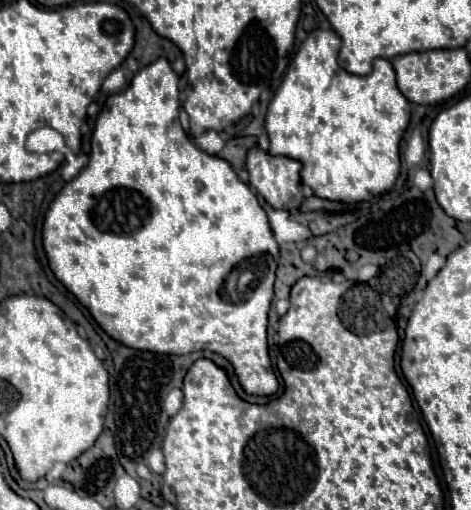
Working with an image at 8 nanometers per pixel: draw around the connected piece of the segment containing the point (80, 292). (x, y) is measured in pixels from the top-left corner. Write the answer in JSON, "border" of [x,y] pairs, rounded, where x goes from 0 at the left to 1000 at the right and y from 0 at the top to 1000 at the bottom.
{"border":[[[340,114],[323,122],[318,129],[301,133],[276,161],[276,169],[242,188],[234,188],[204,235],[204,251],[195,263],[195,298],[191,318],[183,329],[149,353],[132,376],[119,384],[119,392],[106,400],[98,427],[93,427],[93,451],[89,451],[89,475],[102,502],[102,518],[119,545],[191,608],[200,627],[251,671],[314,686],[331,694],[399,694],[416,686],[450,686],[476,702],[484,702],[497,714],[497,725],[505,733],[505,745],[514,761],[527,773],[548,776],[573,776],[590,769],[590,741],[582,733],[573,698],[569,698],[569,608],[582,580],[582,549],[586,549],[586,525],[590,525],[590,475],[577,459],[565,412],[552,404],[544,380],[535,376],[531,361],[514,357],[488,318],[463,306],[446,306],[433,294],[425,294],[403,267],[386,255],[382,243],[382,192],[378,192],[378,149],[365,137],[361,122],[352,114]]]}

